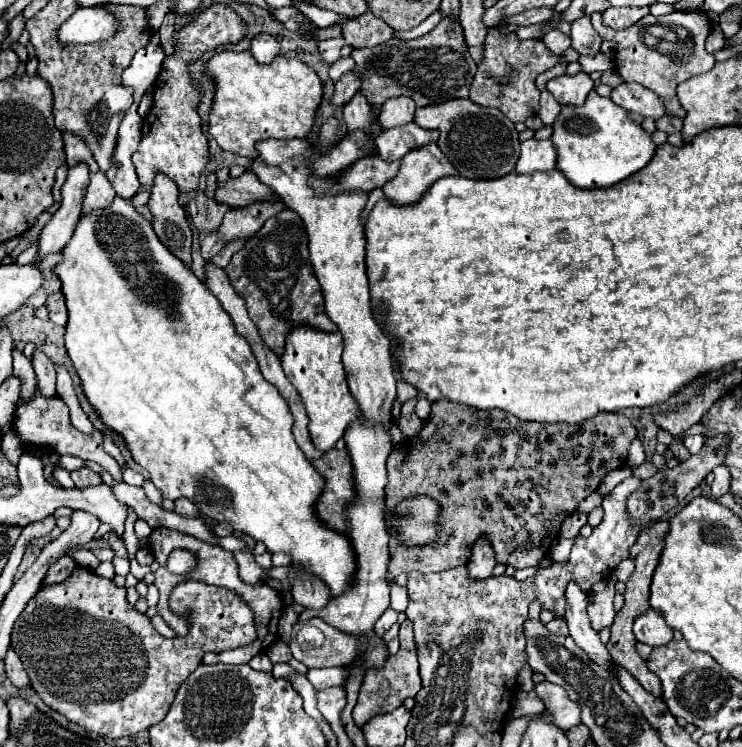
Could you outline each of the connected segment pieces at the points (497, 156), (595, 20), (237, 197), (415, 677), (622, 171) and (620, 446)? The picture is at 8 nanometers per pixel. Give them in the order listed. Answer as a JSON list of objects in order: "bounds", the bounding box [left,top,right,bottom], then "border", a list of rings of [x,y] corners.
[{"bounds":[413,99,519,179],"border":[[[451,99],[447,103],[435,103],[431,107],[417,107],[413,123],[417,123],[423,129],[437,129],[441,133],[437,145],[447,155],[451,165],[457,167],[461,177],[467,177],[467,179],[497,179],[497,177],[503,177],[503,175],[511,173],[515,169],[517,159],[519,159],[519,141],[517,141],[515,125],[501,111],[495,111],[491,107],[479,107],[479,105],[471,103],[469,99]]]},{"bounds":[591,11,715,119],"border":[[[595,11],[595,15],[591,15],[591,23],[601,39],[617,43],[615,69],[623,77],[623,81],[635,81],[655,91],[657,97],[663,101],[665,111],[683,119],[685,111],[675,95],[677,83],[693,75],[707,73],[715,65],[715,57],[705,51],[705,39],[711,31],[705,11],[673,11],[663,17],[647,15],[639,23],[621,31],[607,27],[601,19],[601,13]]]},{"bounds":[215,171,279,207],"border":[[[245,171],[237,179],[227,179],[225,183],[217,185],[215,201],[231,205],[231,207],[245,207],[255,201],[279,201],[279,195],[263,185],[255,173]]]},{"bounds":[353,619,421,727],"border":[[[405,619],[399,629],[399,653],[391,655],[385,659],[383,667],[371,667],[365,673],[361,691],[359,691],[359,701],[353,709],[353,719],[357,727],[363,727],[371,717],[379,713],[391,713],[395,707],[401,707],[407,697],[415,697],[417,691],[421,689],[421,679],[419,679],[419,663],[417,663],[417,649],[415,649],[415,639],[413,639],[413,623]]]},{"bounds":[551,89,655,189],"border":[[[595,89],[587,95],[587,101],[579,107],[567,107],[561,105],[561,113],[553,123],[551,143],[557,151],[557,169],[565,175],[565,179],[579,187],[579,189],[599,189],[599,187],[611,187],[623,179],[627,179],[631,173],[643,169],[649,159],[655,153],[655,145],[651,141],[651,135],[639,125],[627,119],[627,111],[619,105],[615,105],[609,97],[601,97]]]},{"bounds":[385,401,637,579],"border":[[[451,401],[433,403],[431,417],[421,429],[421,433],[415,439],[407,439],[403,441],[403,445],[393,447],[387,459],[389,481],[385,491],[389,507],[393,507],[399,499],[411,495],[429,495],[439,501],[439,505],[443,507],[443,513],[439,517],[441,529],[433,543],[415,549],[409,549],[403,541],[393,539],[389,543],[391,559],[387,567],[387,579],[395,579],[399,573],[409,571],[435,573],[463,565],[469,561],[471,547],[479,535],[489,537],[497,555],[497,563],[513,565],[515,569],[537,567],[539,559],[549,553],[549,547],[557,539],[561,521],[569,517],[575,507],[597,489],[609,469],[625,465],[627,449],[635,437],[637,429],[623,413],[601,411],[593,419],[571,425],[521,421],[499,409],[479,411],[463,403]]]}]

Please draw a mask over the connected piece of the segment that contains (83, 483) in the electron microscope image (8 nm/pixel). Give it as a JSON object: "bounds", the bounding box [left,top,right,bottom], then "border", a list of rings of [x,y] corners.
{"bounds":[73,467,103,489],"border":[[[81,467],[79,471],[73,471],[73,481],[75,481],[75,487],[77,489],[85,489],[85,487],[91,487],[91,485],[101,485],[103,479],[99,473],[91,471],[89,467]]]}

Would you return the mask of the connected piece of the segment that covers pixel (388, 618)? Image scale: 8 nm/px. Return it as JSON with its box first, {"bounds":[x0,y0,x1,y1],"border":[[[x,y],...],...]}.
{"bounds":[373,609,397,637],"border":[[[387,609],[387,611],[377,619],[377,623],[375,623],[375,629],[373,629],[375,637],[383,637],[383,633],[385,633],[395,621],[397,621],[397,613],[395,613],[393,609]]]}

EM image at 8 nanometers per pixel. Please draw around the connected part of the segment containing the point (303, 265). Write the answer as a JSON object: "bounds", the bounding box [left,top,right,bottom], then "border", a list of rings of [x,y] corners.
{"bounds":[225,209,337,357],"border":[[[283,209],[273,219],[267,219],[257,235],[253,235],[225,267],[233,289],[245,299],[249,317],[257,325],[261,339],[277,357],[283,355],[285,339],[295,327],[309,325],[327,333],[337,331],[333,321],[325,315],[323,295],[311,269],[307,243],[309,239],[299,215],[291,209]]]}

